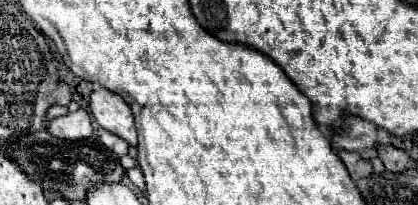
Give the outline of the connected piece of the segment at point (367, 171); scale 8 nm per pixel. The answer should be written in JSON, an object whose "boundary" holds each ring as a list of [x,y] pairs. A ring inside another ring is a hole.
{"boundary":[[[339,151],[339,157],[341,157],[341,161],[347,165],[347,171],[349,171],[349,175],[351,175],[353,181],[371,175],[371,171],[373,171],[373,169],[371,169],[371,163],[369,163],[369,161],[363,161],[357,153]]]}

